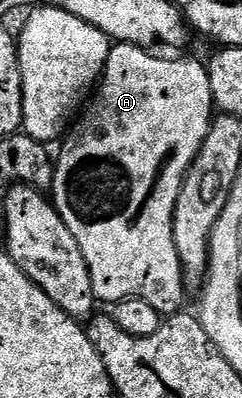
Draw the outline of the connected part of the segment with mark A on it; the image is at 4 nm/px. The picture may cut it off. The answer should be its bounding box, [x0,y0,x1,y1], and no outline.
[50,42,213,316]

